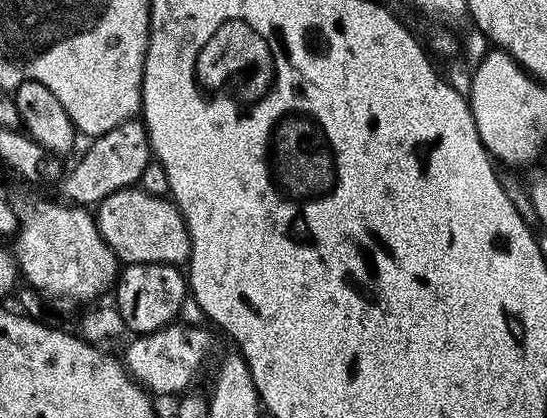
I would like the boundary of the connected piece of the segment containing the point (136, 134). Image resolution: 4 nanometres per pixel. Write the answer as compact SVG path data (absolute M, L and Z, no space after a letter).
M137 116L123 120L123 124L115 124L115 128L96 135L90 142L93 143L86 148L85 155L74 166L68 167L59 183L60 197L64 201L86 208L96 207L98 202L111 196L111 192L136 187L153 158L149 133L144 121Z

